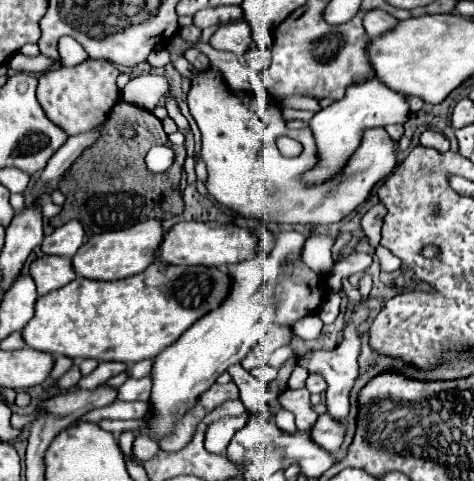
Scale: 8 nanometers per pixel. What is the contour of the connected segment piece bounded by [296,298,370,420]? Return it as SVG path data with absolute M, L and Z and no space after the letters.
M362 298L362 302L350 314L348 324L344 328L344 338L342 338L342 342L340 342L340 346L336 350L310 350L310 352L298 356L298 360L296 360L298 366L304 364L310 374L320 374L326 380L326 384L328 384L328 390L326 390L328 414L332 414L336 420L344 420L348 416L348 410L350 410L350 402L348 402L350 390L354 386L354 380L360 374L360 368L358 368L358 354L360 354L360 332L358 332L358 326L362 326L368 320L368 312L370 310L366 306L366 300Z

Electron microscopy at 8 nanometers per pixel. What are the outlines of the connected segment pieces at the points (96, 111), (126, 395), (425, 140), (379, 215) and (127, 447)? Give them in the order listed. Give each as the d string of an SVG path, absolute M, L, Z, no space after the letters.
M84 60L72 68L60 66L38 76L38 102L42 104L46 116L60 126L68 136L90 132L104 124L112 106L120 100L120 90L116 86L118 68L108 60Z
M150 376L142 378L142 380L126 380L126 382L118 388L117 399L124 400L124 402L134 402L134 400L148 400L150 394Z
M424 130L422 134L420 134L420 144L422 146L432 146L432 148L436 148L438 152L448 152L448 148L450 148L450 142L440 134L440 132L436 132L436 130Z
M378 202L376 206L372 206L364 216L362 216L362 230L368 238L368 242L372 246L378 246L380 242L380 226L382 226L382 218L384 218L384 206Z
M122 432L120 436L118 436L118 440L120 440L120 448L122 448L122 452L124 454L128 454L130 458L134 458L136 460L136 456L132 454L132 442L134 442L134 434L132 432Z

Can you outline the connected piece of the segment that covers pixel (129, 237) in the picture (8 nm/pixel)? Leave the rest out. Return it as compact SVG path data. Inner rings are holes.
M146 220L130 228L96 234L88 238L76 252L76 258L72 258L74 270L78 276L90 278L90 280L120 280L120 278L140 274L150 264L156 262L156 250L164 240L164 234L166 230L162 228L160 220Z

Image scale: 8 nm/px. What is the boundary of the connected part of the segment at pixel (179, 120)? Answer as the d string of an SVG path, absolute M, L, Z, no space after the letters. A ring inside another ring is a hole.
M168 94L168 96L166 96L166 110L168 110L170 118L172 118L172 120L178 124L178 128L180 128L180 130L188 128L188 120L182 116L180 106L178 106L178 100L176 100L172 94Z

